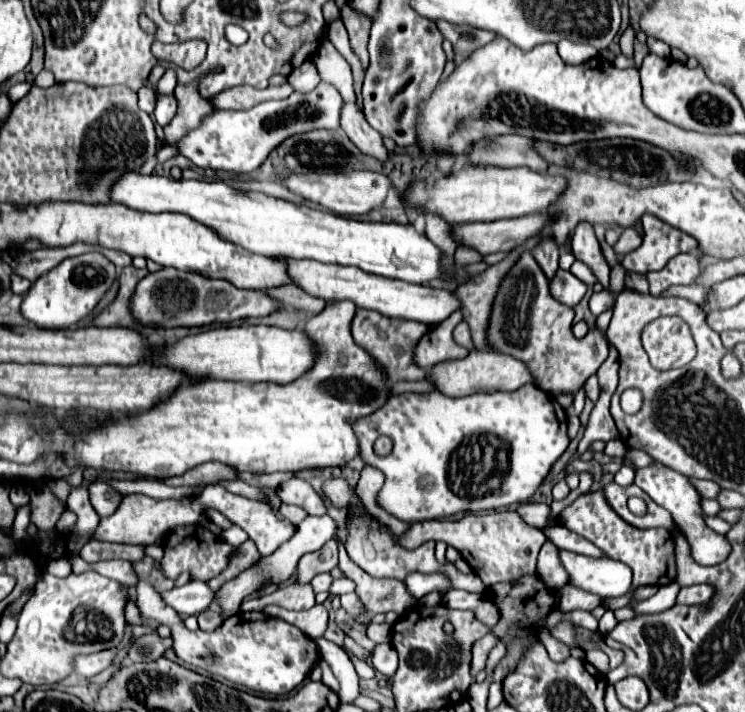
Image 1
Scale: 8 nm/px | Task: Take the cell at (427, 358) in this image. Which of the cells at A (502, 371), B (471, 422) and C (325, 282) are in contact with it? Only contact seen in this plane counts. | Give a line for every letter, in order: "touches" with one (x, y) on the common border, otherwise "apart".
A: touches (449, 360)
B: apart
C: touches (445, 319)

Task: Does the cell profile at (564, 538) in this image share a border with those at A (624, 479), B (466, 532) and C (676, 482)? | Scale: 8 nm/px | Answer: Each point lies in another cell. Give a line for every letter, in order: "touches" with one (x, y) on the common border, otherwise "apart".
A: apart
B: touches (544, 534)
C: apart

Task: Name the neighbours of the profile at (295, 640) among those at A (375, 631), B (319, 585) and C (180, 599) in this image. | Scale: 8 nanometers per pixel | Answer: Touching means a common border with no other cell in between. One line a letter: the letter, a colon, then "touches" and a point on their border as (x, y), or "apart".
A: apart
B: apart
C: touches (170, 606)

